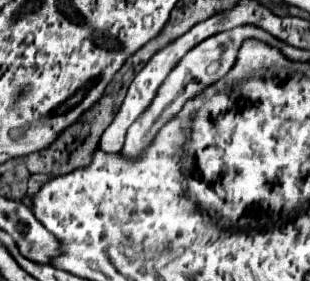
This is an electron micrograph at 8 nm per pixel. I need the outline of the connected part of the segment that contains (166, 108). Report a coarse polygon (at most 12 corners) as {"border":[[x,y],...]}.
{"border":[[253,24],[205,38],[177,62],[129,126],[137,154],[191,96],[233,66]]}

